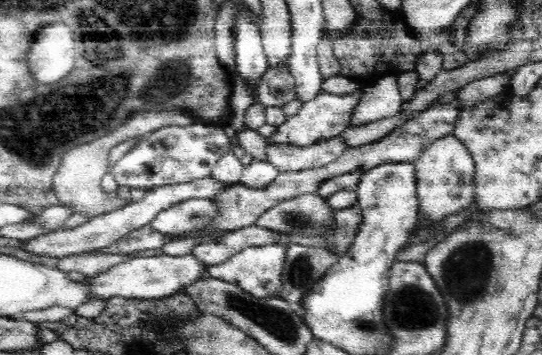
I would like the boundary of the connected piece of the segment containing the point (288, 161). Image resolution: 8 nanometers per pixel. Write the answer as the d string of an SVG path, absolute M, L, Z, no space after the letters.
M341 134L307 147L272 145L267 141L267 159L280 171L303 171L335 161L349 149Z

